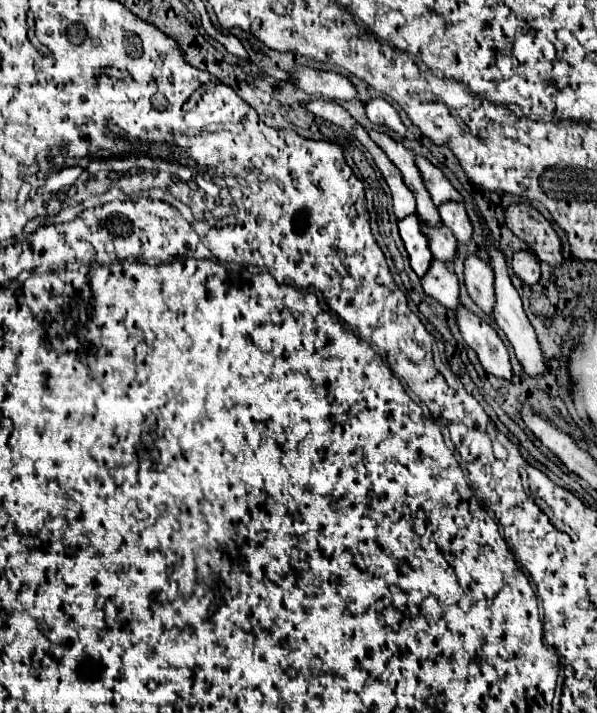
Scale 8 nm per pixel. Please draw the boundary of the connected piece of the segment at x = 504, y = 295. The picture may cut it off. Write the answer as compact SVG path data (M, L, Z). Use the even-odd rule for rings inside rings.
M477 210L477 214L479 214L481 226L483 226L485 252L487 252L487 256L489 256L489 264L491 264L491 268L493 268L493 272L495 272L495 308L493 308L493 312L491 312L491 318L493 318L493 322L505 332L505 336L507 336L507 340L511 342L511 346L513 346L513 350L515 350L515 356L517 356L517 360L523 364L525 372L527 372L529 376L537 376L537 374L545 372L545 362L543 362L543 352L541 352L541 348L539 348L539 344L537 344L535 330L533 330L529 318L525 316L525 310L523 310L519 292L517 292L517 290L513 288L513 284L511 284L511 278L509 278L509 272L507 272L507 260L505 260L503 252L497 248L495 240L491 238L491 230L485 226L485 220L483 220L483 216L481 216L479 210Z

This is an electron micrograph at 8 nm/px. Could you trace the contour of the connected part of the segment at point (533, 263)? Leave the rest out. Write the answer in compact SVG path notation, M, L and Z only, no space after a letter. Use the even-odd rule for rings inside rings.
M519 250L513 254L513 260L511 260L511 268L513 272L525 282L525 284L537 284L539 282L539 260L527 252L527 250Z

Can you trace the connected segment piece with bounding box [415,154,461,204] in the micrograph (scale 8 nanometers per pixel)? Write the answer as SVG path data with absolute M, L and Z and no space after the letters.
M415 154L415 166L419 168L423 184L435 204L441 204L447 200L461 202L461 194L451 186L451 182L445 178L445 174L437 166L433 166L427 158L423 158L421 154Z

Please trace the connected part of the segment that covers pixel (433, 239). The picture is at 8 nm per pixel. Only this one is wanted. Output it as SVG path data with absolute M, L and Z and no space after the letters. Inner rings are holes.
M419 218L421 226L423 226L423 234L427 236L429 240L429 248L431 248L431 254L447 264L453 262L455 258L455 250L457 250L457 240L453 236L453 232L447 228L447 226L439 226L439 228L431 228L427 226L427 222L423 218Z

